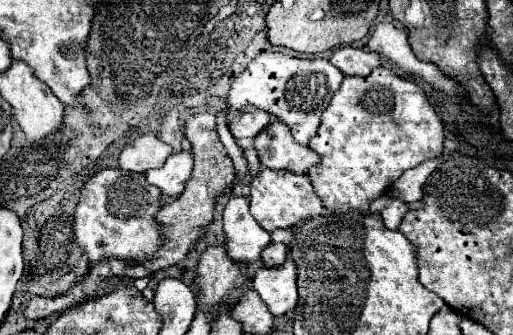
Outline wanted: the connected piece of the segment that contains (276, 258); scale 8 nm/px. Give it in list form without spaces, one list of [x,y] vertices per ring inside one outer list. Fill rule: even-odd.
[[[271,243],[263,253],[265,267],[281,267],[287,259],[287,247],[283,243]]]

